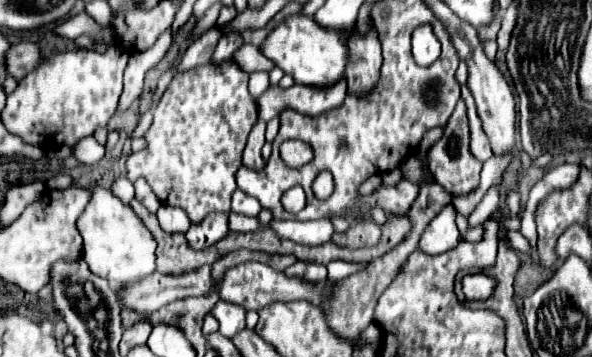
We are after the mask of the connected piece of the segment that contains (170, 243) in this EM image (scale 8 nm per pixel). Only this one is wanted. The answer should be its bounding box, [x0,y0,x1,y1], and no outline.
[130,200,208,274]

